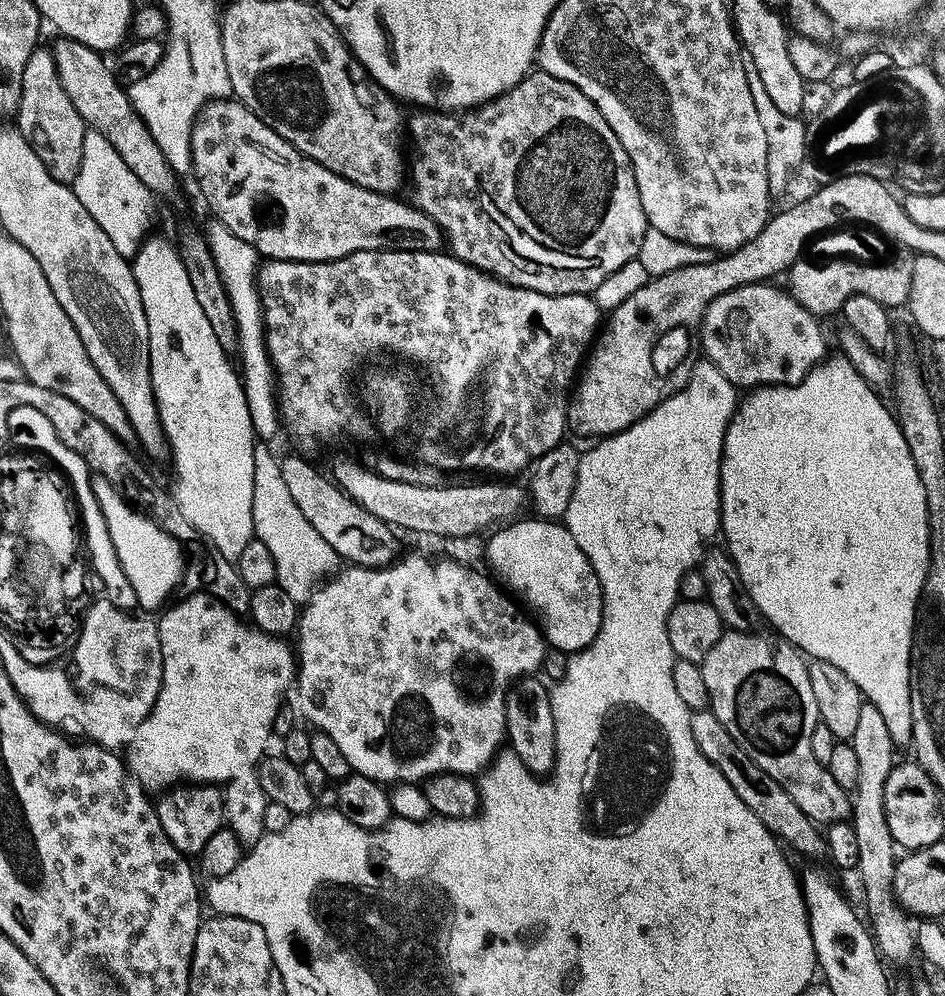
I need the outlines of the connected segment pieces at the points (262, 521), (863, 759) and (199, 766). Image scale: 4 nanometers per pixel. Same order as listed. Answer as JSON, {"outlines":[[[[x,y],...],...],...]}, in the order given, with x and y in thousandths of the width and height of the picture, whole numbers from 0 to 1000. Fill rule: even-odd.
{"outlines":[[[[272,443],[270,448],[270,486],[269,486],[269,508],[267,509],[267,526],[270,539],[281,544],[286,551],[286,556],[290,559],[292,585],[298,588],[303,596],[316,606],[325,605],[327,599],[332,595],[332,591],[347,578],[357,573],[360,561],[357,554],[347,544],[342,543],[337,532],[324,523],[315,508],[311,505],[311,500],[307,497],[307,492],[303,489],[303,484],[298,481],[296,462],[291,459],[288,448],[283,443]]],[[[916,705],[912,709],[912,717],[908,717],[908,729],[904,732],[899,750],[906,762],[906,796],[903,794],[899,799],[899,826],[904,829],[904,837],[908,837],[908,865],[905,874],[910,876],[910,888],[914,891],[914,908],[919,911],[916,924],[928,957],[939,967],[941,964],[944,968],[957,968],[965,959],[970,959],[971,953],[966,925],[962,917],[949,908],[948,900],[944,897],[944,879],[948,877],[950,851],[942,837],[942,829],[938,829],[935,817],[938,781],[942,781],[942,773],[949,766],[950,752],[943,744],[937,723],[925,708]]],[[[199,596],[196,599],[196,602],[188,603],[170,622],[167,622],[169,648],[176,652],[174,680],[169,686],[167,701],[163,705],[159,717],[144,730],[144,736],[133,748],[135,773],[154,793],[162,793],[161,791],[177,793],[183,788],[189,788],[192,785],[202,785],[204,788],[236,789],[241,786],[243,781],[248,781],[248,777],[256,777],[270,772],[280,758],[281,752],[279,750],[283,749],[284,742],[289,742],[288,730],[290,729],[291,718],[294,717],[301,703],[298,701],[304,695],[308,696],[310,694],[313,682],[315,663],[304,642],[281,637],[266,626],[259,624],[257,627],[254,623],[257,621],[251,615],[244,614],[239,607],[231,604],[225,598]]]]}

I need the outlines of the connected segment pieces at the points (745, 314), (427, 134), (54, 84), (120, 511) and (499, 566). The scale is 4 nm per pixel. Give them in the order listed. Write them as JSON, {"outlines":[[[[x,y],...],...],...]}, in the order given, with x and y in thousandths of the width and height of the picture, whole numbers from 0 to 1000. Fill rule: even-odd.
{"outlines":[[[[805,283],[790,285],[772,291],[750,305],[741,324],[741,345],[744,356],[771,384],[783,392],[795,392],[810,386],[843,386],[855,378],[856,373],[873,360],[872,333],[868,330],[869,322],[860,317],[838,298],[838,294],[829,288],[820,289],[820,284]]],[[[575,70],[564,71],[554,77],[552,82],[535,90],[530,96],[507,104],[505,108],[496,108],[493,112],[468,112],[465,110],[440,110],[430,120],[430,133],[436,136],[436,145],[440,148],[440,162],[434,165],[434,189],[436,185],[435,204],[446,209],[465,229],[470,231],[472,245],[477,256],[484,261],[493,263],[506,271],[533,281],[546,289],[569,291],[574,295],[598,297],[599,295],[626,295],[654,267],[662,267],[662,263],[674,260],[677,256],[679,239],[687,229],[686,220],[679,211],[679,199],[675,195],[675,183],[671,179],[671,171],[662,151],[658,151],[658,143],[654,143],[654,135],[646,131],[646,122],[637,118],[637,110],[612,86],[599,82],[595,78],[586,78]]],[[[40,46],[36,54],[32,54],[32,59],[28,62],[28,70],[23,73],[23,102],[21,110],[15,117],[19,131],[28,139],[28,143],[44,159],[44,167],[61,183],[75,186],[83,175],[83,167],[87,167],[87,139],[91,132],[91,126],[87,114],[78,110],[78,102],[70,95],[70,90],[66,90],[66,82],[61,79],[61,66],[55,57],[54,47]]],[[[98,477],[94,481],[97,495],[112,521],[116,540],[121,545],[125,562],[142,589],[144,607],[152,614],[169,609],[174,602],[192,587],[197,562],[189,543],[183,541],[174,530],[151,513],[135,508],[126,494],[121,492],[120,483],[112,478]]],[[[547,520],[534,525],[515,539],[515,541],[517,540],[516,566],[525,573],[524,581],[547,603],[556,602],[563,609],[562,617],[565,619],[566,626],[575,635],[577,644],[587,654],[602,657],[615,655],[624,649],[624,645],[629,645],[639,623],[639,593],[635,590],[635,581],[629,576],[620,556],[616,556],[612,544],[607,544],[600,528],[587,522],[575,520],[554,521]]]]}

